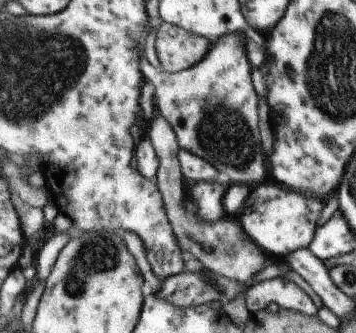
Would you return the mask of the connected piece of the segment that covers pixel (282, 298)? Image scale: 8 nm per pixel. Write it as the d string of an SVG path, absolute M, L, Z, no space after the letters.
M286 278L260 282L246 292L246 306L251 314L267 309L272 303L282 310L301 312L306 316L317 316L319 309L316 302L296 282Z

